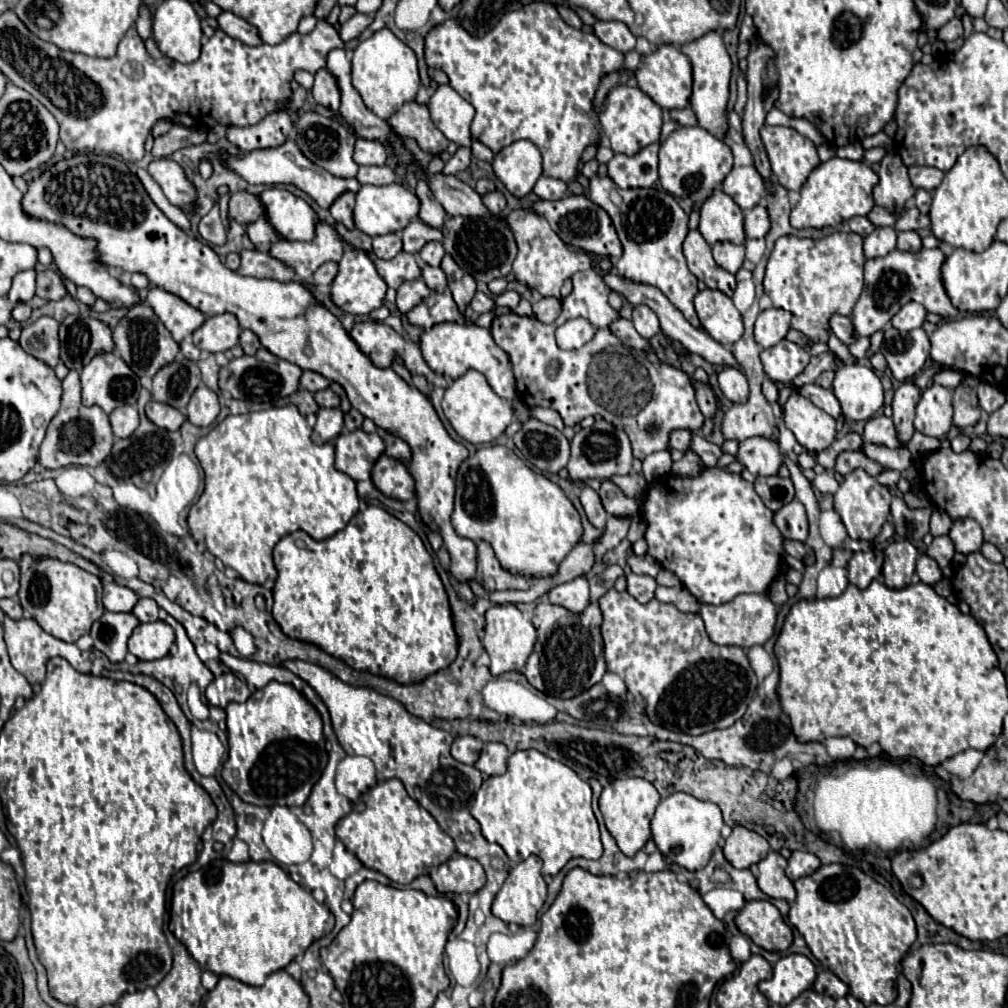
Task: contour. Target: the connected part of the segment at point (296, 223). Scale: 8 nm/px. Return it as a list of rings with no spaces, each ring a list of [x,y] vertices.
[[[268,188],[260,194],[260,200],[264,200],[266,218],[282,238],[312,240],[318,216],[302,198],[282,188]]]

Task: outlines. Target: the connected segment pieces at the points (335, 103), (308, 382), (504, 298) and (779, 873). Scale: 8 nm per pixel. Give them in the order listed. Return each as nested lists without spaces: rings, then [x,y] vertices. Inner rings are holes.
[[[326,68],[316,72],[312,96],[314,96],[316,104],[326,106],[326,108],[330,108],[334,112],[338,110],[338,106],[340,106],[340,92],[338,92],[336,80],[332,80],[332,76],[330,76],[330,72]]]
[[[306,370],[304,374],[302,374],[302,378],[300,378],[300,386],[302,388],[306,388],[306,390],[310,390],[310,392],[320,392],[320,390],[326,390],[326,388],[330,388],[330,380],[326,380],[324,376],[320,376],[318,372],[310,372],[310,370]]]
[[[506,290],[506,292],[502,292],[502,294],[496,298],[496,304],[498,304],[498,306],[510,308],[510,310],[514,310],[514,308],[518,306],[518,302],[520,302],[520,294],[518,294],[516,290]]]
[[[770,852],[758,864],[758,888],[770,898],[782,898],[786,902],[794,902],[796,890],[792,882],[784,874],[786,860],[778,852]]]

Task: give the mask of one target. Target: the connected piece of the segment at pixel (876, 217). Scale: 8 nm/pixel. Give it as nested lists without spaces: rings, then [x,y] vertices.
[[[874,206],[872,212],[868,214],[868,220],[872,224],[876,224],[876,226],[894,226],[896,218],[898,218],[898,214],[894,214],[894,212],[890,212],[890,210],[882,208],[882,206]]]

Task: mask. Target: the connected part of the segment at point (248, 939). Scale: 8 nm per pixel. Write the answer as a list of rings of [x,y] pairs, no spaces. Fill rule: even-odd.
[[[220,858],[220,860],[212,860],[208,866],[204,866],[202,870],[198,872],[190,872],[188,876],[184,876],[182,880],[178,880],[172,888],[172,904],[170,904],[170,920],[168,928],[171,932],[174,932],[174,936],[188,948],[188,952],[192,954],[192,958],[200,964],[202,970],[212,970],[214,974],[218,976],[230,976],[230,978],[236,978],[244,984],[250,984],[250,986],[262,986],[266,976],[276,972],[276,970],[282,970],[286,968],[298,954],[302,954],[312,942],[326,936],[328,932],[332,932],[334,928],[334,916],[330,910],[326,910],[322,904],[318,904],[314,900],[314,896],[310,890],[296,884],[278,864],[274,862],[242,862],[242,864],[234,864],[234,862],[228,862],[226,858]]]

